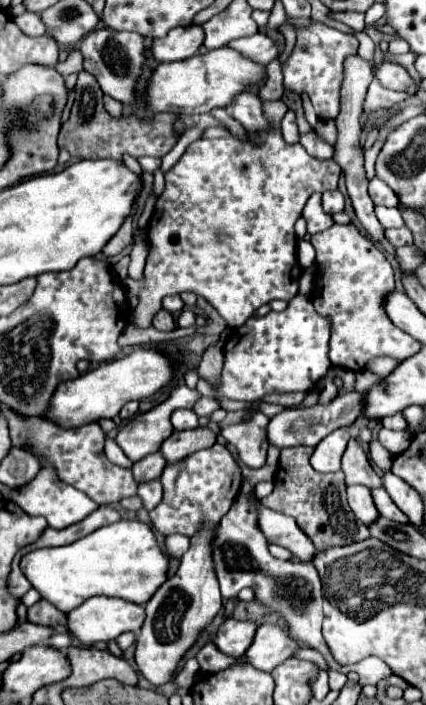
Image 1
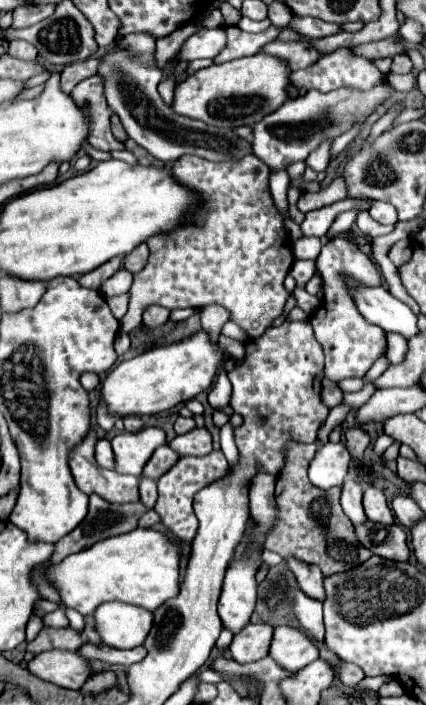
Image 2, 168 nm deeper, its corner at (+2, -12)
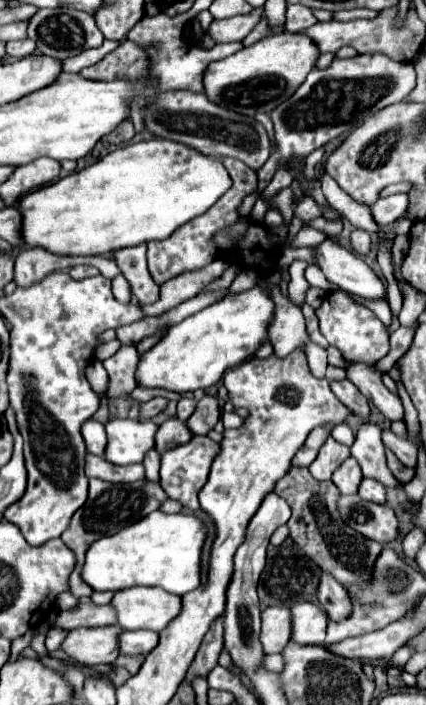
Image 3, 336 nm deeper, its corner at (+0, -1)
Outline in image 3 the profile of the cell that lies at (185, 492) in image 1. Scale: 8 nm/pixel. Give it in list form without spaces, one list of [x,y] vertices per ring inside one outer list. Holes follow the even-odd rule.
[[[195,435],[189,443],[179,445],[175,449],[169,449],[161,455],[161,487],[169,493],[171,499],[177,499],[183,503],[185,509],[197,511],[199,509],[199,501],[197,501],[197,493],[201,491],[201,487],[207,481],[209,475],[209,467],[213,463],[213,457],[217,455],[217,443],[211,441],[205,435]]]

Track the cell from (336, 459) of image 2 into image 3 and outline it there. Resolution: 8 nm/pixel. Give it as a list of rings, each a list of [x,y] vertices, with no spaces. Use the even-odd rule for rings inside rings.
[[[327,437],[317,459],[309,465],[309,471],[319,481],[329,481],[333,471],[349,457],[349,447],[337,443],[333,437]]]

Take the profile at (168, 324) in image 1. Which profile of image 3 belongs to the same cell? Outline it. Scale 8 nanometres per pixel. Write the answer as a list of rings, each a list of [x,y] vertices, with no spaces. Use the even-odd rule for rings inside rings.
[[[135,245],[125,247],[113,253],[113,259],[117,261],[117,267],[121,269],[121,275],[129,281],[133,295],[141,305],[155,303],[159,299],[159,285],[151,279],[147,271],[147,245]]]

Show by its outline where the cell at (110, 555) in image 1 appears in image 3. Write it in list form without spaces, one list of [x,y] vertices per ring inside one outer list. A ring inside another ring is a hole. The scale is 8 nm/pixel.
[[[153,511],[135,525],[129,525],[115,535],[101,537],[99,541],[95,541],[87,551],[87,561],[81,575],[95,591],[121,591],[135,585],[147,585],[147,587],[163,587],[165,591],[175,595],[185,595],[197,589],[197,585],[201,585],[201,549],[205,539],[207,529],[199,517],[191,513],[169,515]]]

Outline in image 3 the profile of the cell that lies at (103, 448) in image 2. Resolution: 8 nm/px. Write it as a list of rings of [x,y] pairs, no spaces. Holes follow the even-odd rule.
[[[89,419],[85,421],[85,425],[81,427],[81,435],[85,439],[87,451],[93,455],[103,455],[105,453],[105,445],[107,445],[107,437],[105,437],[105,429],[101,423]]]

